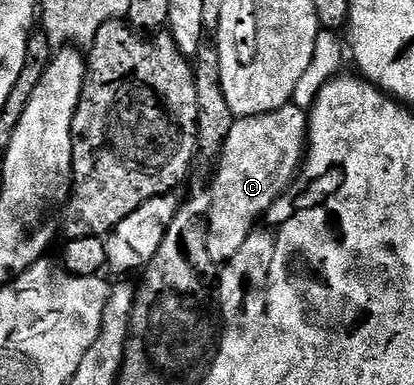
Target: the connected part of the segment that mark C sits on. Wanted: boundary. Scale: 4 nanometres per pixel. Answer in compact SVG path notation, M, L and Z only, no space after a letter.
M292 103L270 113L234 120L211 184L207 251L211 251L214 265L221 267L232 259L235 251L247 243L247 235L257 228L265 212L293 184L303 164L308 140L309 114Z

